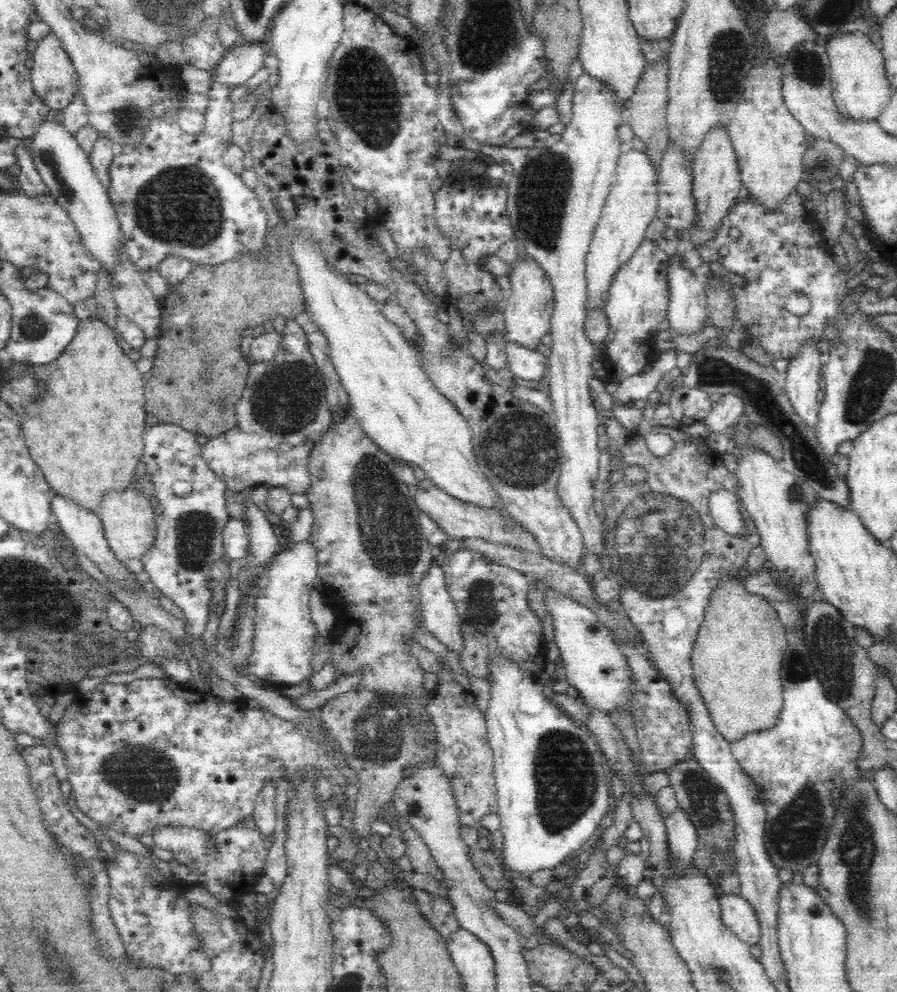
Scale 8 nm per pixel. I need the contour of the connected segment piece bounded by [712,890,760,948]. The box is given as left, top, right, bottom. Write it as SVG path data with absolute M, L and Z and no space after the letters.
M716 890L712 899L724 926L750 948L757 945L760 931L754 907L742 895L730 892Z

